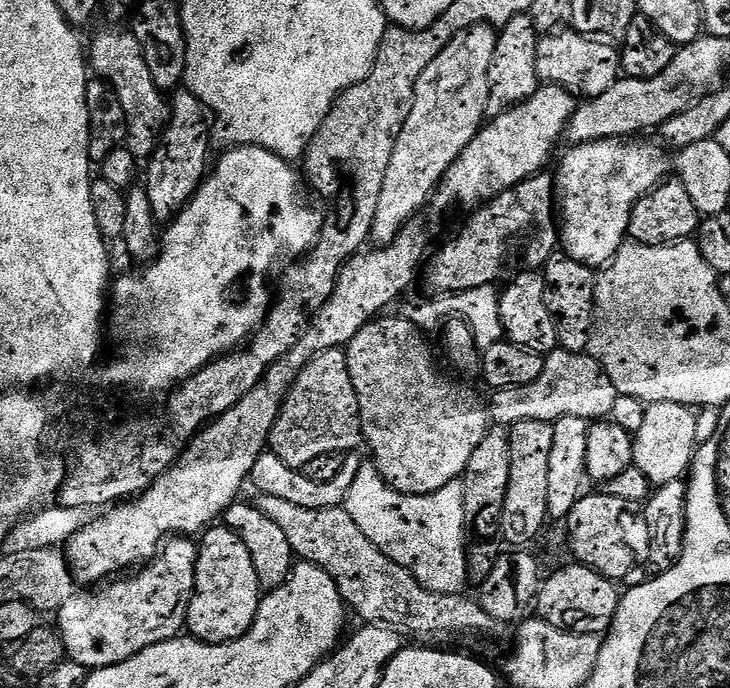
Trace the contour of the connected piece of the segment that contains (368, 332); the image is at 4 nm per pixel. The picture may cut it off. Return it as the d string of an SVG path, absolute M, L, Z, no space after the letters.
M399 315L388 316L371 320L366 326L362 326L362 330L358 330L358 334L354 334L354 338L346 346L348 353L348 369L350 370L350 378L354 382L354 390L356 397L360 403L360 415L362 417L362 436L366 441L366 448L372 451L371 459L374 461L376 468L380 472L380 476L394 490L398 490L407 496L425 496L431 492L442 490L448 484L455 484L465 475L467 464L474 455L474 450L478 449L483 438L490 431L490 412L480 401L480 396L472 388L467 388L464 384L459 384L456 380L451 380L448 376L440 373L440 368L436 365L436 360L432 357L432 348L428 345L429 338L423 331L413 325L410 321L401 318Z

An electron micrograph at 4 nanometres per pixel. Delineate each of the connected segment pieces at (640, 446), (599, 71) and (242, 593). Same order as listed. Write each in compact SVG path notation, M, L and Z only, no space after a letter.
M656 403L649 405L644 416L644 424L633 439L632 459L633 465L647 476L651 485L660 487L672 481L685 477L684 472L691 467L695 457L696 443L696 417L693 409L678 403Z
M572 28L545 37L536 49L536 69L541 81L578 94L582 92L589 99L601 96L621 79L623 73L623 55L610 44L613 43L588 37Z
M209 527L202 539L198 544L196 592L190 602L186 628L205 644L228 644L245 636L254 626L262 599L258 570L254 570L254 558L250 558L242 538L228 527Z

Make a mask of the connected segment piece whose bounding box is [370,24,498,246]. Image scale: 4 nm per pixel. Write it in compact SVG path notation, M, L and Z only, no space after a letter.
M479 24L462 34L458 34L434 58L430 66L418 78L416 97L410 118L406 120L406 126L398 138L394 148L394 158L390 162L390 170L386 174L386 182L382 188L382 198L378 200L378 214L374 216L374 226L370 237L371 243L376 246L387 246L398 238L400 231L431 201L435 191L440 187L444 175L456 165L456 159L463 155L464 151L480 129L486 123L486 117L490 112L488 99L492 93L490 82L490 66L494 62L496 53L496 41L498 32L491 24Z

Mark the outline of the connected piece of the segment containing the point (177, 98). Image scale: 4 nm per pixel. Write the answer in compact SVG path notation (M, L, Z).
M180 90L171 97L168 123L157 143L156 153L147 161L148 184L146 191L150 206L158 218L175 218L199 191L205 176L210 171L208 155L214 149L216 117L193 92Z

